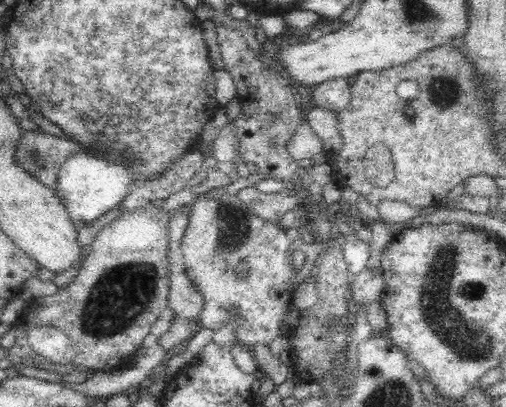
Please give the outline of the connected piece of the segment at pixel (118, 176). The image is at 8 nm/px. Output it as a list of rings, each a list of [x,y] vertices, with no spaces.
[[[80,153],[68,157],[59,169],[57,189],[59,199],[65,205],[70,219],[76,227],[95,221],[126,197],[128,185],[137,183],[137,177],[123,163],[112,163],[109,159],[99,157],[98,153]]]

